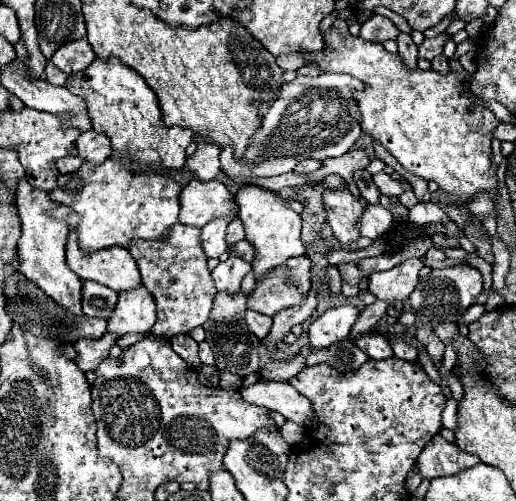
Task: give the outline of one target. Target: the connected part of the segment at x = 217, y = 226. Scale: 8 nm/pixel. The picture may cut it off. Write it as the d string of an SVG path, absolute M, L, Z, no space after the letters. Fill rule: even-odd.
M216 217L208 225L202 227L200 239L202 239L202 249L204 249L206 257L218 259L228 249L226 241L224 241L224 235L226 235L226 227L232 219L234 217Z

